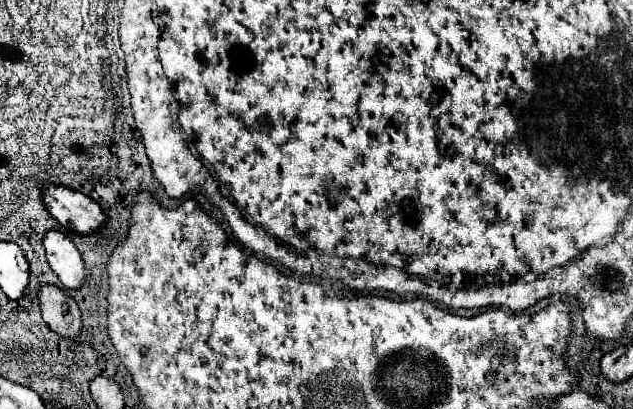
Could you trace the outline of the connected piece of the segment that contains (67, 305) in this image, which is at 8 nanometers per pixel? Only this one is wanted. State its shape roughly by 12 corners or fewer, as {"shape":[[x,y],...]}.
{"shape":[[56,285],[38,291],[42,319],[62,337],[82,329],[76,301]]}

